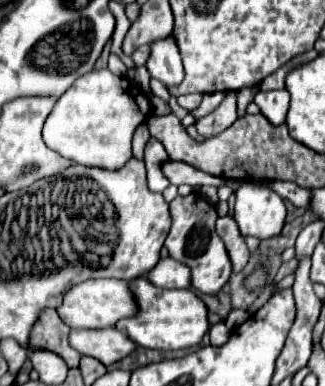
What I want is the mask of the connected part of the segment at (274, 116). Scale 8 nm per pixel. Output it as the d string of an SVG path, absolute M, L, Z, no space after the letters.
M274 90L274 92L258 92L254 102L258 104L260 112L270 120L270 124L280 126L286 120L290 94L286 90Z

